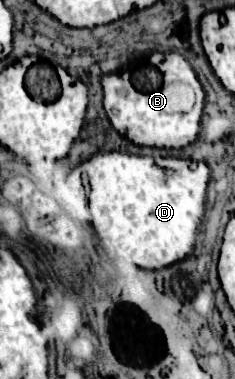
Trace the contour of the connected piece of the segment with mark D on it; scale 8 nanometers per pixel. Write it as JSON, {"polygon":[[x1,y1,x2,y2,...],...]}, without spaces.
{"polygon":[[96,153,82,163,90,179,88,213,100,243,144,269,162,269,186,259,204,215,208,165,176,157]]}

